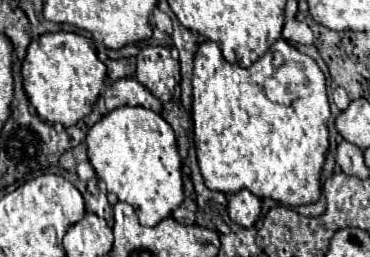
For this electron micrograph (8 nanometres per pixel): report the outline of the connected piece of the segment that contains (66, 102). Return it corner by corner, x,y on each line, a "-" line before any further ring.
68,31
44,33
34,39
22,63
22,81
30,103
42,119
48,123
60,123
64,127
76,125
92,111
104,87
104,79
106,67
98,59
90,39

